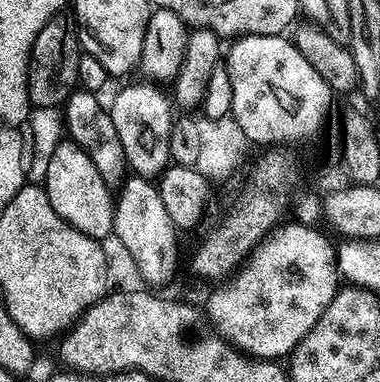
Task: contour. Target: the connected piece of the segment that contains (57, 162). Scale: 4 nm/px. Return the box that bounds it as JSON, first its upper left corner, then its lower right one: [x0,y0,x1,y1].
[45,139,115,239]

